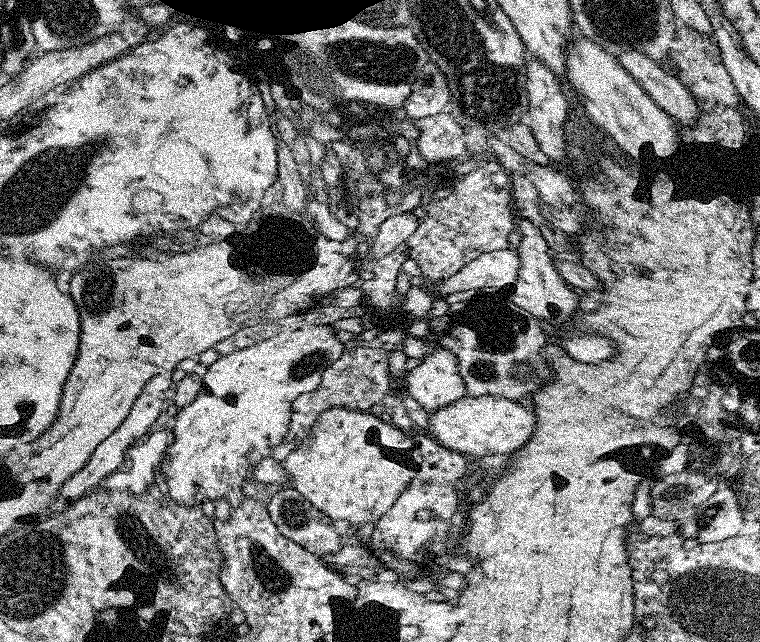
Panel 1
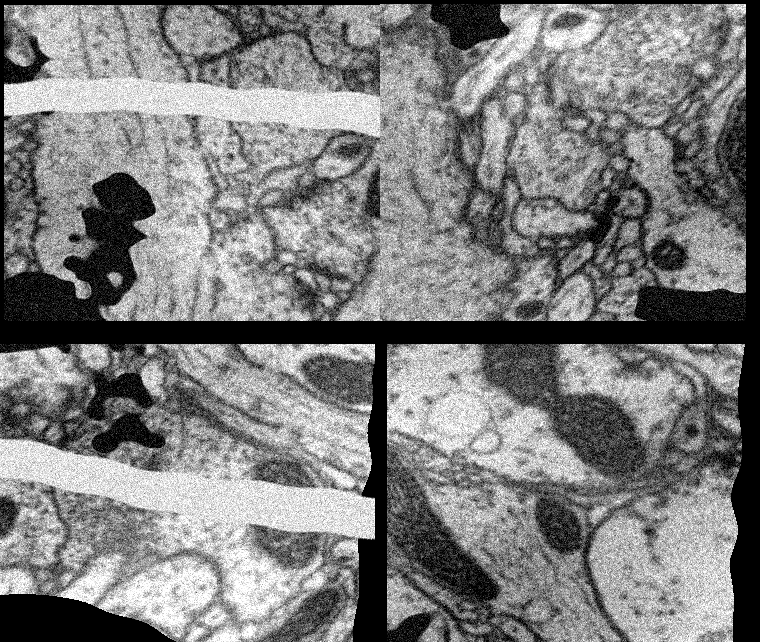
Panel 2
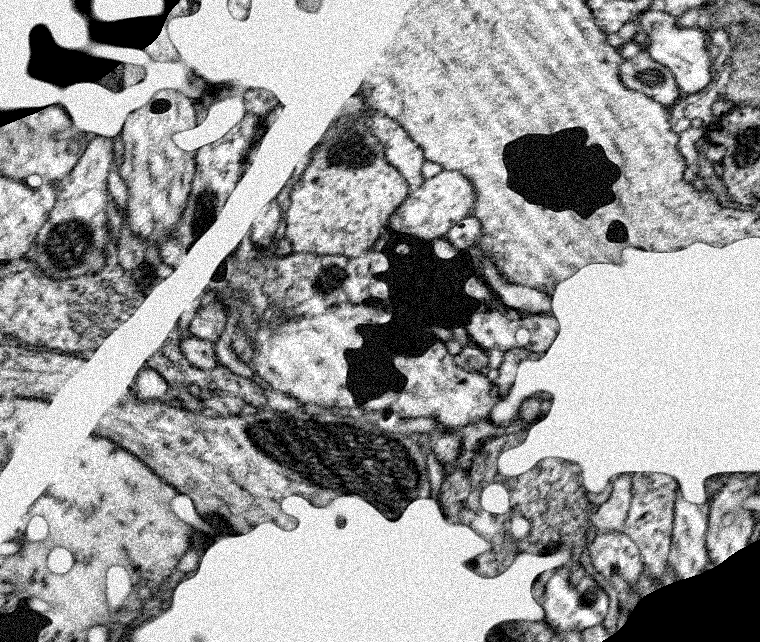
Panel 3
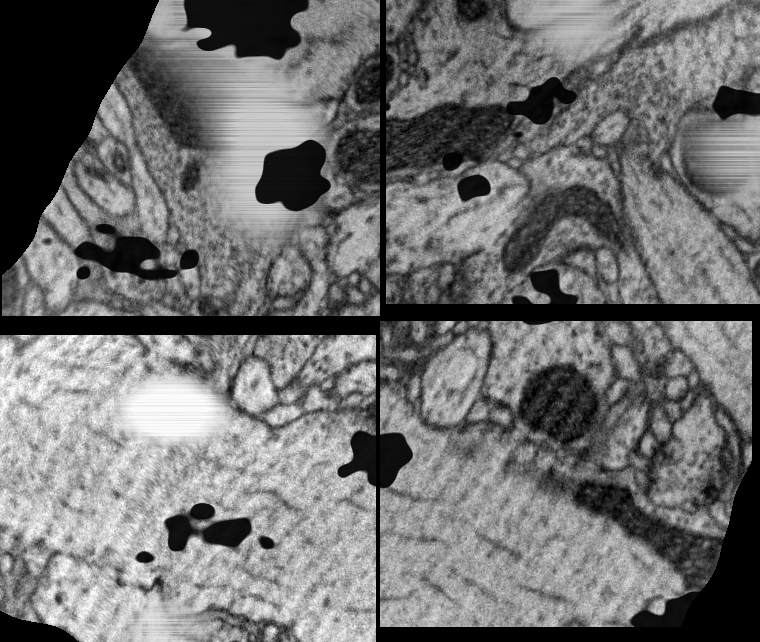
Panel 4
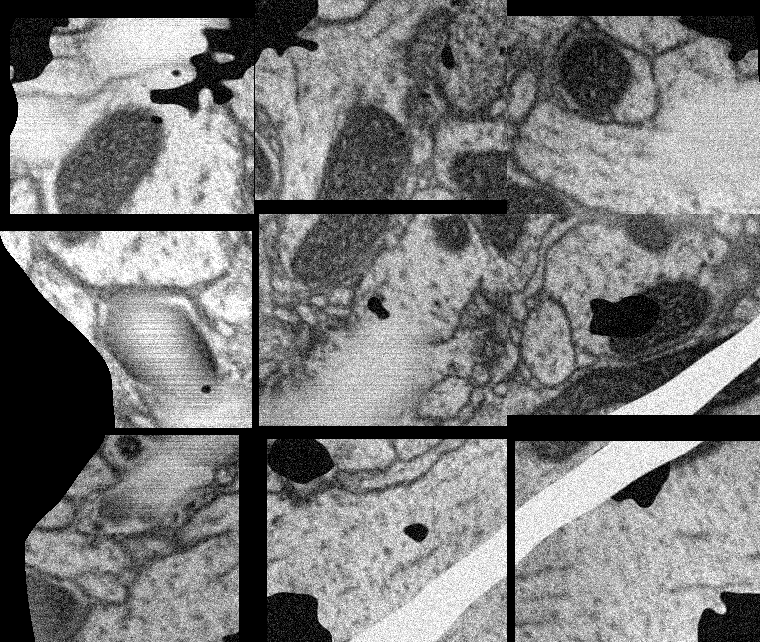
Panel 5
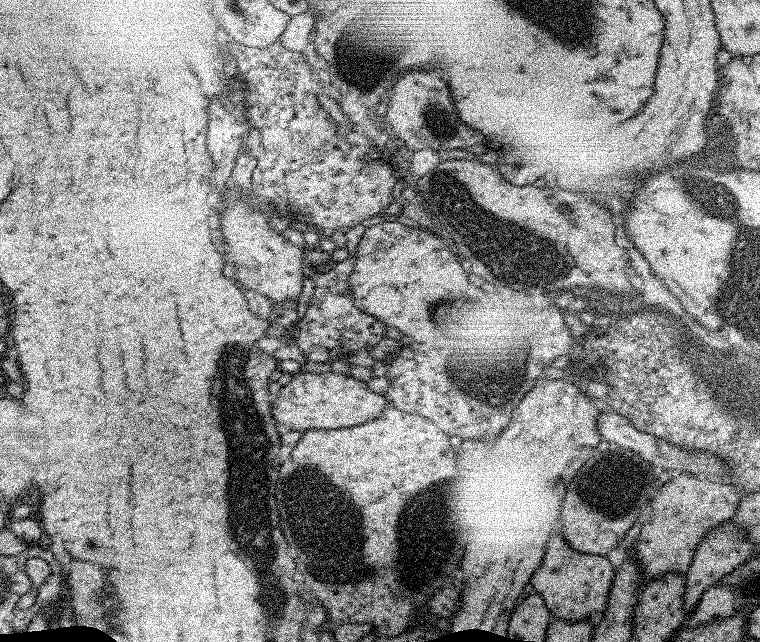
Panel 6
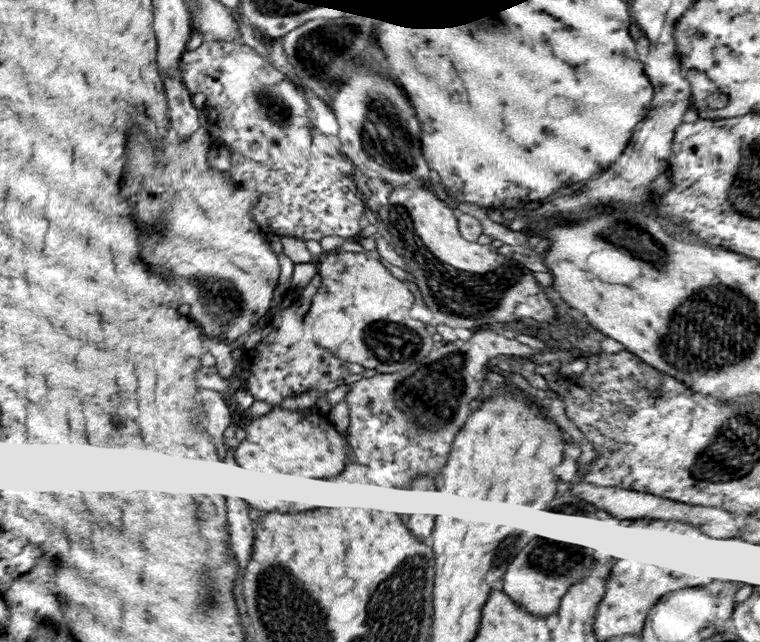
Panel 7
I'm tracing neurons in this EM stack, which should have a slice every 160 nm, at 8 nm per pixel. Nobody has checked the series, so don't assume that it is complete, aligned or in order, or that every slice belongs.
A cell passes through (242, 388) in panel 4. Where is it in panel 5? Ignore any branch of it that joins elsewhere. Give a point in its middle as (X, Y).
(373, 451)

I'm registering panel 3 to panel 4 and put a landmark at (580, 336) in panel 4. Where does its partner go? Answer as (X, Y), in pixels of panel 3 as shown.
(301, 181)

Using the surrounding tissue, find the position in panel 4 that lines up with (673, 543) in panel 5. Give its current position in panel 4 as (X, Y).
(442, 542)

